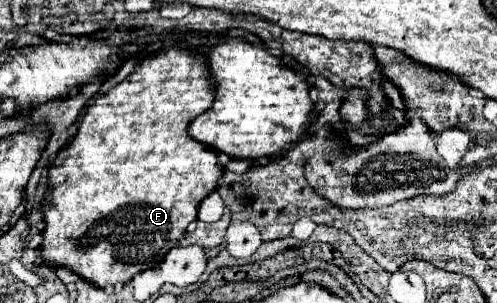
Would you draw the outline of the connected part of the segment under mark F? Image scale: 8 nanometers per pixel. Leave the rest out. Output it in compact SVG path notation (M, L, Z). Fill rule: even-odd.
M169 47L157 55L143 57L131 75L127 75L109 93L105 93L91 107L87 107L85 115L77 123L79 125L77 135L57 153L55 161L49 165L49 197L47 197L47 203L43 207L43 213L45 213L45 229L43 229L43 245L41 245L43 261L51 267L65 267L65 269L77 273L81 279L85 279L97 287L125 285L137 273L143 273L147 269L155 269L163 261L165 253L169 253L169 249L179 243L187 225L197 219L199 203L219 185L219 177L223 171L221 171L221 165L217 163L217 153L213 149L209 149L207 145L201 145L199 141L195 141L187 135L187 125L197 115L201 115L203 111L207 111L211 107L213 97L215 97L213 79L207 71L205 59L197 53L187 51L185 47L183 49L181 47L179 49Z

